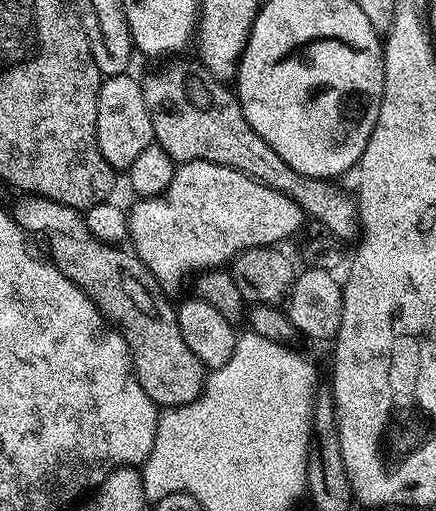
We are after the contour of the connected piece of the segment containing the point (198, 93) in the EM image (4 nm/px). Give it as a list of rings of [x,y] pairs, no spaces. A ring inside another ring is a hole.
[[[174,62],[141,79],[144,104],[148,104],[152,116],[155,143],[164,148],[176,164],[211,162],[239,170],[268,188],[287,194],[301,208],[303,215],[310,217],[311,214],[322,225],[319,227],[323,231],[343,240],[349,240],[353,234],[355,237],[360,230],[355,199],[344,194],[333,181],[303,176],[288,168],[288,164],[284,164],[284,160],[256,136],[238,103],[237,93],[195,66]]]

